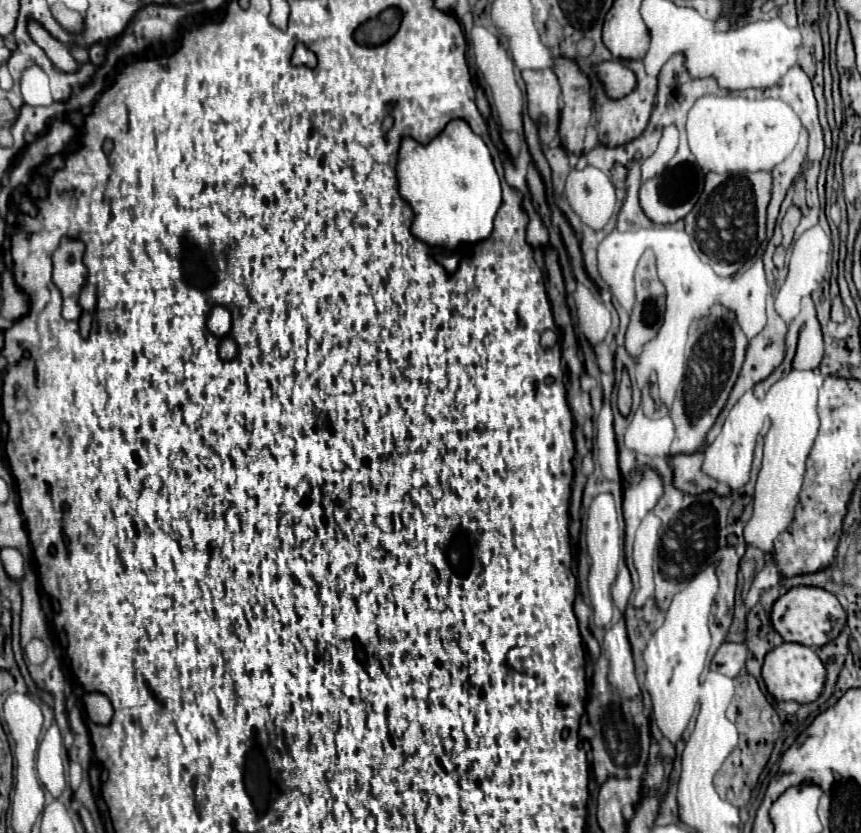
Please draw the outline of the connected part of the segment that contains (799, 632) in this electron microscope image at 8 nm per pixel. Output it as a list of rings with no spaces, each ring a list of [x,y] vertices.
[[[797,586],[775,600],[771,610],[771,622],[785,642],[797,642],[803,646],[819,648],[839,636],[845,624],[845,612],[831,592],[815,586]]]

